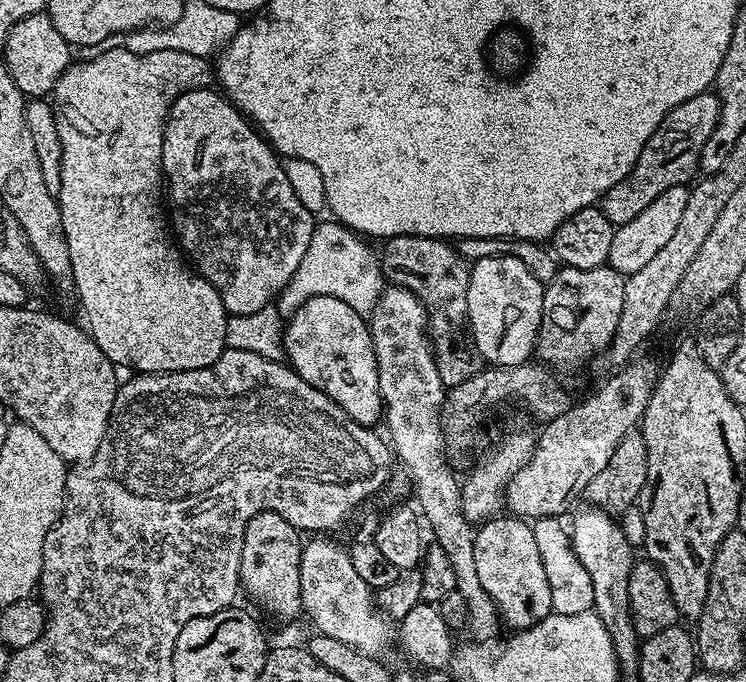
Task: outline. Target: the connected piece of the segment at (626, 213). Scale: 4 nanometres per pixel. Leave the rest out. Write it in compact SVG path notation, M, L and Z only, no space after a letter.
M712 90L698 94L694 98L688 98L686 102L682 102L682 106L676 106L674 110L670 110L670 114L666 114L666 118L662 118L658 130L654 130L654 134L650 134L650 142L646 142L646 146L642 146L642 154L638 154L638 162L634 162L630 174L626 174L626 178L622 178L622 182L618 182L618 186L614 186L599 201L598 207L606 214L606 218L610 218L610 222L617 226L630 222L630 218L642 214L642 210L646 210L646 206L650 206L650 202L654 202L654 198L658 198L658 194L670 190L670 186L687 185L697 175L702 146L706 146L706 138L710 138L710 134L714 134L714 126L719 117L720 99Z

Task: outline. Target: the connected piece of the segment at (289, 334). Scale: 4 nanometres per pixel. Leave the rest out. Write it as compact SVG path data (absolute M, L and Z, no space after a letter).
M311 297L286 320L283 329L286 360L301 378L322 390L354 422L375 425L384 411L378 390L378 362L374 358L368 320L334 297Z

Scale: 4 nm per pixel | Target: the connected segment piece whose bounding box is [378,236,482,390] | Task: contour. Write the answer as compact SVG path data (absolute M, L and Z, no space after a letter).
M390 236L383 241L384 249L379 249L378 259L380 269L383 272L383 277L389 285L397 288L405 288L413 292L418 299L422 302L424 311L428 313L428 338L432 346L432 353L436 359L436 365L438 366L438 378L442 378L445 389L451 390L454 386L458 386L462 382L466 382L468 378L474 378L476 374L482 371L482 361L480 358L480 352L476 348L475 342L472 340L472 333L466 323L468 318L468 269L470 267L469 261L465 260L455 247L447 239L437 238L434 236Z

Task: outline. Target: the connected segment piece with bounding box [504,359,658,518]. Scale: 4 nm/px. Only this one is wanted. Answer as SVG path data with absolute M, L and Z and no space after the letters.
M639 360L623 365L617 376L610 377L597 390L596 396L586 397L581 404L580 401L573 403L566 414L558 414L558 418L541 427L544 429L536 436L530 458L512 475L504 491L504 503L511 515L521 518L559 517L568 499L575 492L583 493L590 478L606 467L618 442L622 442L622 438L626 438L626 434L643 420L652 388L656 385L657 365Z

